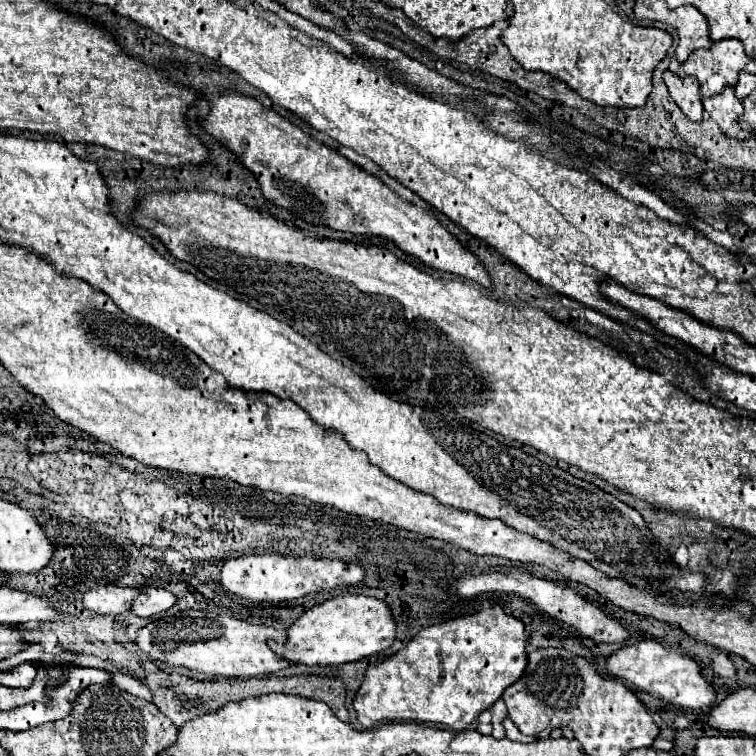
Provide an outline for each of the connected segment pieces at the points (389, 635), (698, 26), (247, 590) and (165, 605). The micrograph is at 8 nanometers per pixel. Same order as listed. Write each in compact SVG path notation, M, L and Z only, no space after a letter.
M346 594L346 596L336 596L330 598L308 612L304 612L288 630L288 642L278 644L271 642L270 648L279 656L284 656L286 660L306 664L306 666L330 666L330 664L344 664L344 662L356 662L366 656L378 654L382 650L388 650L396 640L396 620L392 616L390 604L378 598L370 596L360 596L360 594Z
M664 4L660 6L660 12L634 12L638 20L658 20L672 28L676 28L680 46L676 48L676 58L684 62L694 50L698 48L710 48L712 40L708 38L708 20L706 16L694 8L694 6L680 6L676 10L670 10Z
M250 554L228 560L220 574L224 590L244 596L252 602L280 602L306 596L310 592L332 590L348 584L360 584L366 572L360 564L328 558L306 558L306 556L280 556L280 554Z
M144 588L140 592L140 596L134 600L132 604L132 612L136 616L154 616L154 614L160 614L160 612L166 612L170 610L174 604L176 604L176 596L168 590L162 590L162 588Z

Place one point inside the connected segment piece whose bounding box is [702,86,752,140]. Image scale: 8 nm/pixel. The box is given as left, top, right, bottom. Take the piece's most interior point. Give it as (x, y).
(725, 109)

